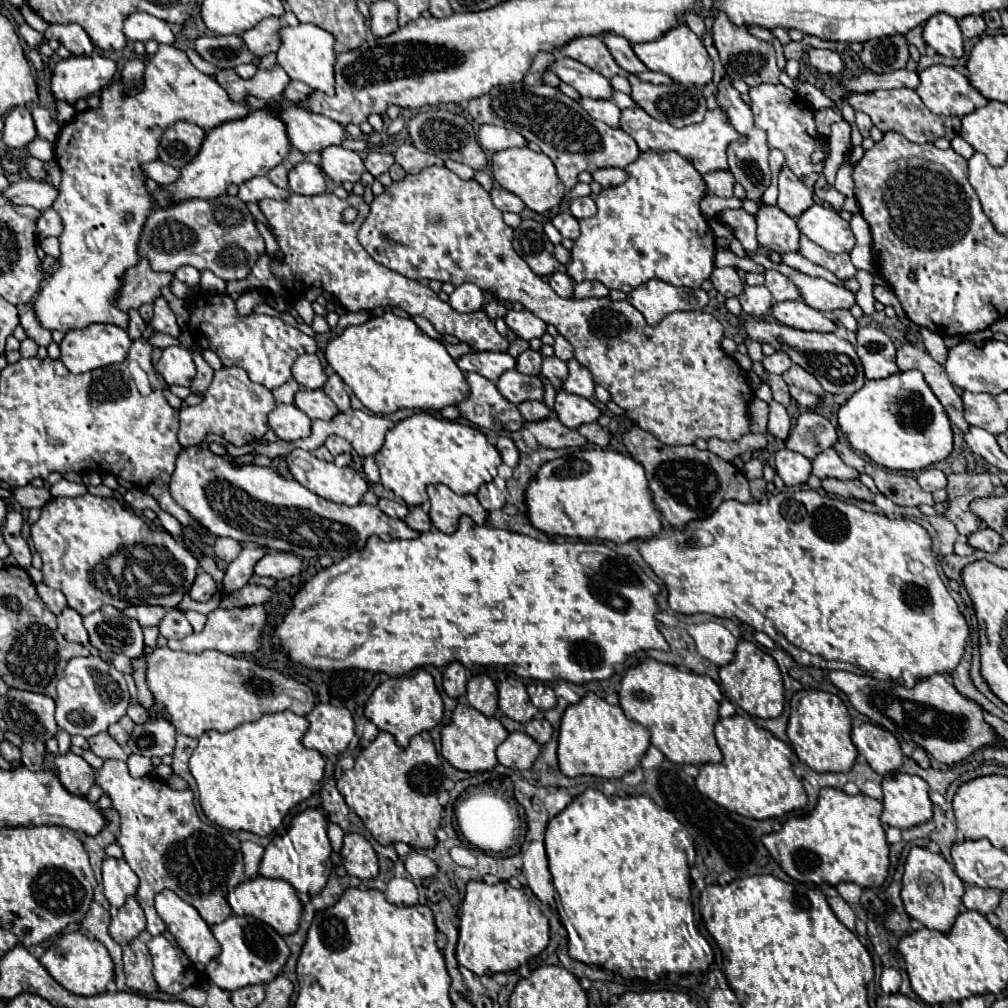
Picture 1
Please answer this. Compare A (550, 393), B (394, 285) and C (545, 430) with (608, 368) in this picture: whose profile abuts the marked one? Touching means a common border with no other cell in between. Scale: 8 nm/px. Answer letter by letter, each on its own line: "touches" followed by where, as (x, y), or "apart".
A: apart
B: touches (375, 259)
C: apart

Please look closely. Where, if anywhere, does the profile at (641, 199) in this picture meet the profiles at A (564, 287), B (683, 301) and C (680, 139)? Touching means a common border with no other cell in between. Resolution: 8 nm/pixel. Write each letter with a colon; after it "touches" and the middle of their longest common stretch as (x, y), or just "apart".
A: touches (568, 275)
B: touches (666, 282)
C: touches (678, 154)

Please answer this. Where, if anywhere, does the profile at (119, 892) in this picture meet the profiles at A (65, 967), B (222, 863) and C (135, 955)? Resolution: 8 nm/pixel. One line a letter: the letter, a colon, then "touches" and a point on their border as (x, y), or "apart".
A: apart
B: touches (135, 875)
C: apart

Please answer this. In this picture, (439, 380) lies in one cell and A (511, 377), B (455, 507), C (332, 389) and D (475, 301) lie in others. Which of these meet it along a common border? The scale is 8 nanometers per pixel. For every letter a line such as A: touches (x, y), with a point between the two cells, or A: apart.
A: apart
B: apart
C: touches (343, 381)
D: apart

